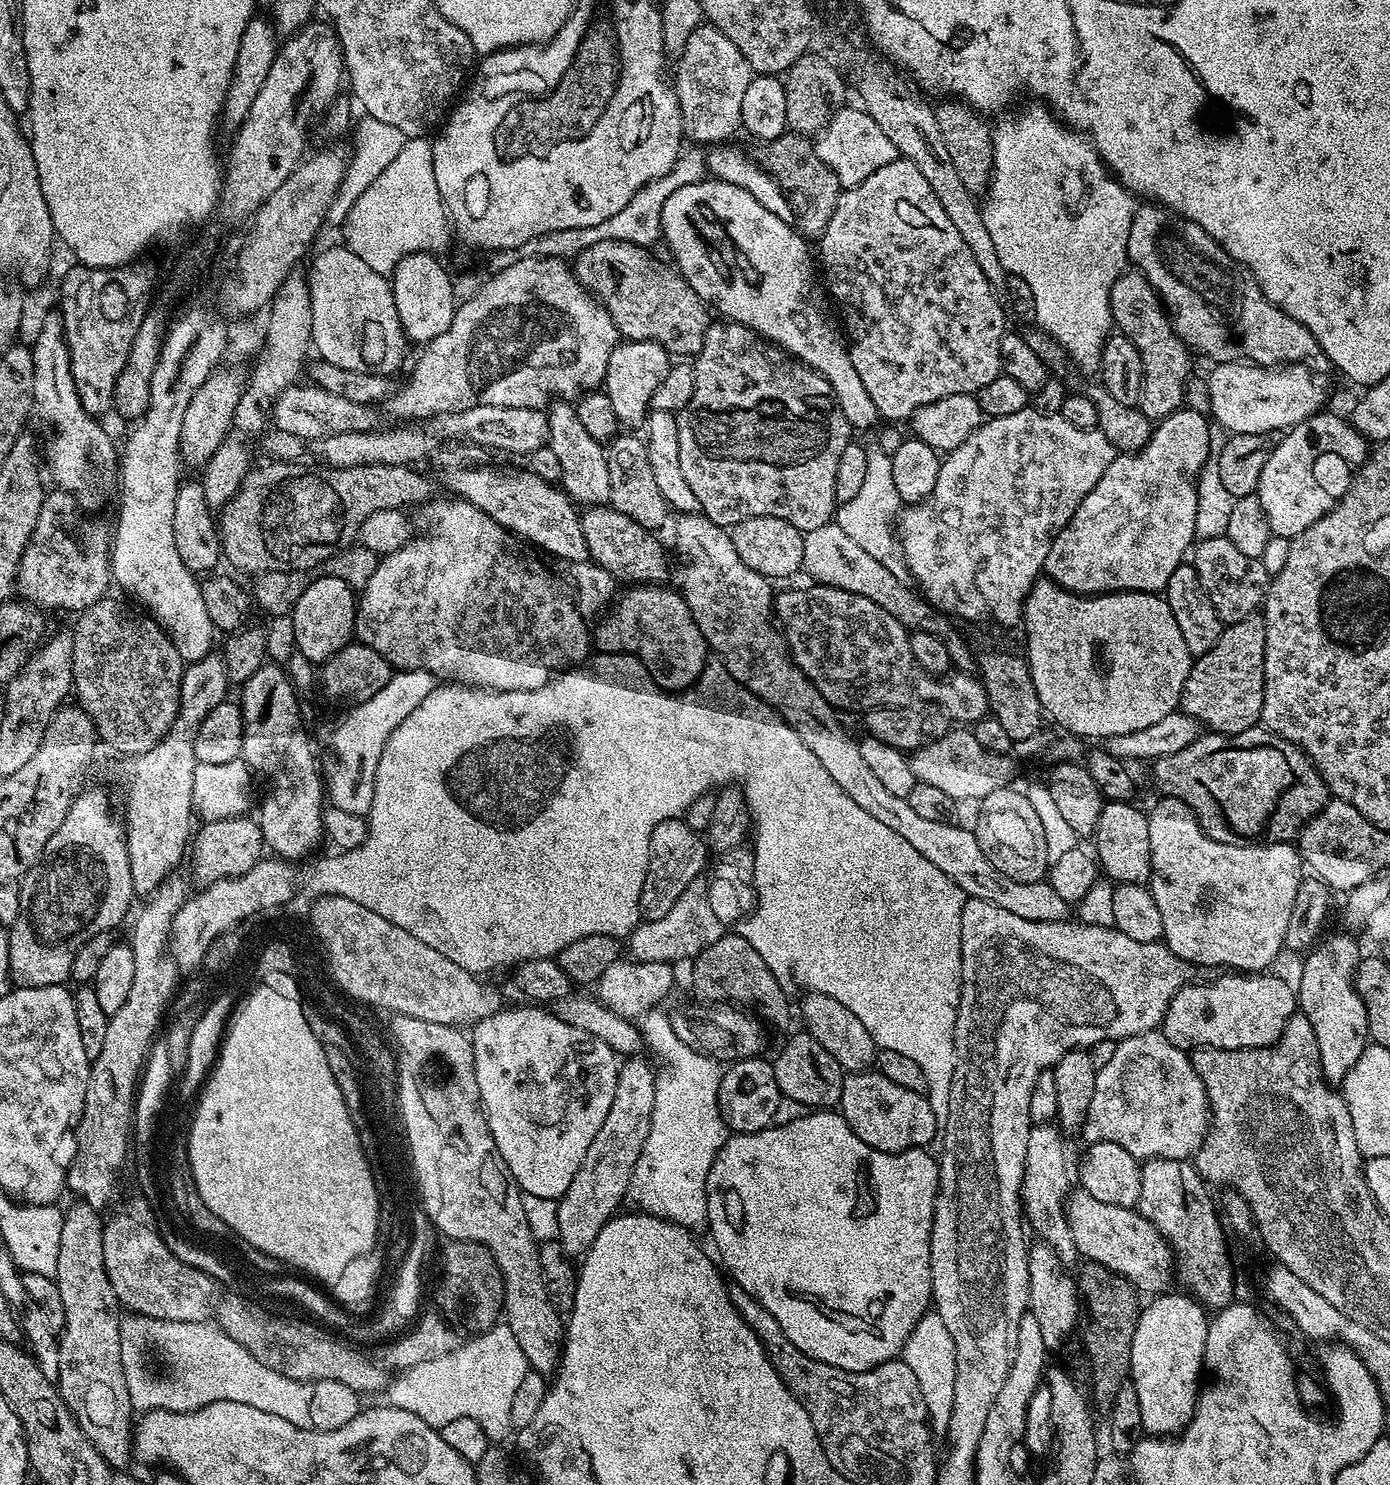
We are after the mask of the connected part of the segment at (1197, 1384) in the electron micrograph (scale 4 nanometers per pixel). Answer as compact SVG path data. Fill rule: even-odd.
M1175 1290L1155 1297L1152 1305L1145 1307L1138 1318L1138 1326L1134 1330L1134 1342L1130 1350L1130 1366L1132 1374L1130 1382L1134 1390L1138 1390L1138 1406L1142 1409L1142 1426L1145 1433L1152 1438L1171 1438L1184 1431L1184 1427L1192 1421L1196 1409L1196 1398L1202 1387L1204 1372L1204 1347L1206 1346L1206 1330L1209 1313L1203 1304L1191 1295L1179 1296Z

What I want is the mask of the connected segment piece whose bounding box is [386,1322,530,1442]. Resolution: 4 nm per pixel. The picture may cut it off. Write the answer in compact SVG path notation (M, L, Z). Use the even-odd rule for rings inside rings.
M497 1322L488 1331L473 1336L473 1340L465 1339L459 1348L442 1354L442 1358L434 1358L434 1362L422 1362L401 1371L397 1375L400 1377L397 1380L395 1377L386 1389L387 1403L391 1407L408 1410L410 1414L418 1414L418 1418L427 1420L433 1426L454 1422L454 1418L474 1418L474 1422L486 1430L489 1441L500 1442L507 1432L513 1431L510 1405L518 1385L530 1369L526 1354L522 1354L522 1346L518 1346L518 1338L514 1338L514 1330L510 1330L507 1322Z

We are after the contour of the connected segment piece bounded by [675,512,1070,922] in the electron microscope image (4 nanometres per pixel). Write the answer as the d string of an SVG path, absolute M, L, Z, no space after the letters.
M685 512L677 515L676 520L676 548L684 555L684 581L678 585L686 602L690 608L690 614L698 628L702 632L706 644L713 653L716 652L719 659L726 666L726 670L744 688L748 688L762 702L766 702L782 719L788 721L788 725L796 731L798 738L806 742L810 754L822 762L822 767L826 769L829 780L836 783L837 788L841 788L846 798L854 806L858 806L860 812L870 814L877 822L882 822L894 834L906 838L914 850L926 862L934 862L946 878L964 891L965 897L973 900L985 900L994 902L994 906L1002 906L1002 910L1010 910L1010 914L1018 914L1018 918L1030 918L1030 922L1054 922L1055 920L1068 920L1070 916L1070 906L1061 895L1054 890L1054 886L1048 884L1047 879L1038 882L1014 882L1014 878L1006 878L1002 870L995 868L990 858L982 854L982 846L978 846L978 838L971 827L963 828L957 822L929 822L927 818L920 817L910 802L906 799L898 798L891 790L886 790L886 785L878 779L878 774L870 770L870 762L862 758L862 750L859 743L840 725L837 709L833 708L826 698L816 689L802 674L802 670L792 661L788 651L788 644L784 640L783 631L774 623L774 584L758 570L750 570L742 558L738 558L738 550L734 550L734 542L731 535L725 529L719 528L710 518L706 518L700 512Z

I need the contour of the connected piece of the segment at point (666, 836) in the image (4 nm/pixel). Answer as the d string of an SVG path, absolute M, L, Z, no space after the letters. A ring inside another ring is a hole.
M683 819L658 822L650 838L648 871L640 895L643 919L650 921L666 918L666 914L670 914L670 906L674 906L682 890L686 890L686 886L690 886L690 882L694 882L694 878L698 878L700 873L705 871L709 860L710 849L702 839L701 833L692 830Z

